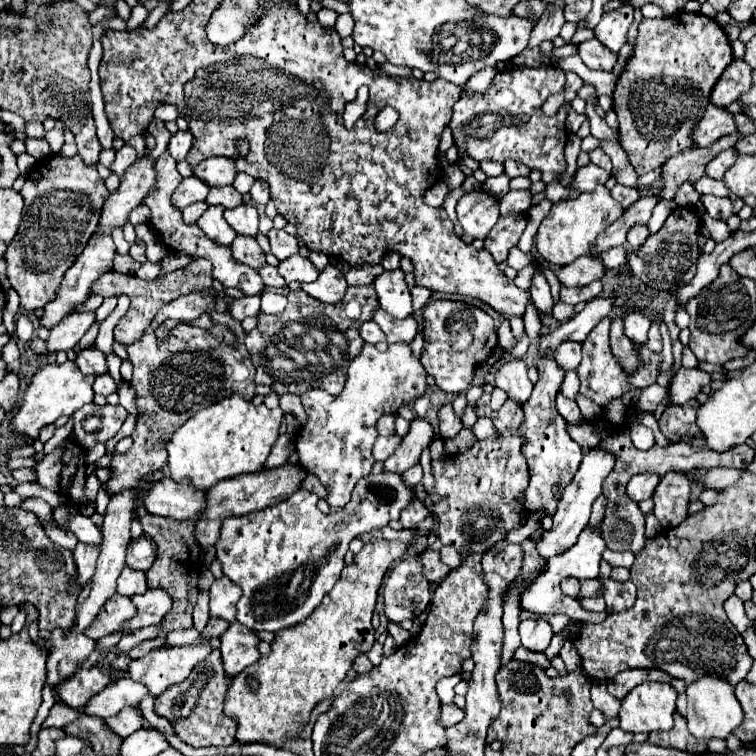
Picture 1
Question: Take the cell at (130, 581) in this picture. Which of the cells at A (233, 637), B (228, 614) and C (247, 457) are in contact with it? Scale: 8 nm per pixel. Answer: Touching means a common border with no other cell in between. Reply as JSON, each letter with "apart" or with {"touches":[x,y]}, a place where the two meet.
{"A":"apart","B":"apart","C":"apart"}

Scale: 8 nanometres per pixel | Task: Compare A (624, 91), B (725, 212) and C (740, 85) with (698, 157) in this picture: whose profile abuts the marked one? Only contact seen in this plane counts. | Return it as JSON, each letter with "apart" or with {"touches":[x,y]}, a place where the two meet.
{"A":{"touches":[678,154]},"B":"apart","C":"apart"}

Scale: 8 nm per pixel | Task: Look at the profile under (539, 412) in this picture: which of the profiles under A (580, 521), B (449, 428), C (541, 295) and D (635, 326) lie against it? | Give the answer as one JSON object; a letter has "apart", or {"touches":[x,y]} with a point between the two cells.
{"A":{"touches":[569,484]},"B":"apart","C":"apart","D":"apart"}

